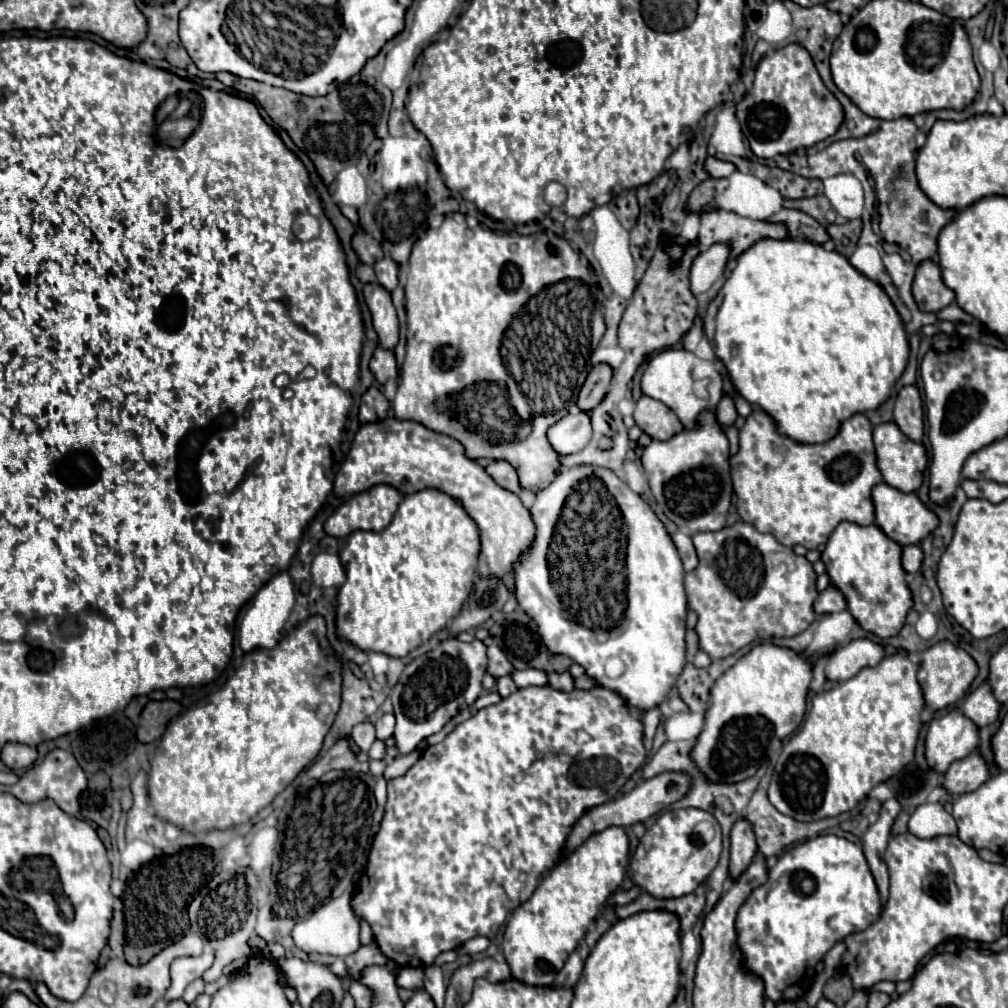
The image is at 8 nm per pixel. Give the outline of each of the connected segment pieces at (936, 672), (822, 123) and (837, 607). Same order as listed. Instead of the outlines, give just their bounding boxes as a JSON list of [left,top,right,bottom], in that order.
[[918,640,978,710],[736,44,844,158],[814,586,846,614]]

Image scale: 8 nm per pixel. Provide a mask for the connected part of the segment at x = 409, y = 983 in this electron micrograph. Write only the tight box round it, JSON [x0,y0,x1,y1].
[396,968,424,990]

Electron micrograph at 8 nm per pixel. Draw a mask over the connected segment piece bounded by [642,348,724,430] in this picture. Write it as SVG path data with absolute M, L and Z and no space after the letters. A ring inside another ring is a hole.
M666 348L662 352L658 352L656 356L650 358L648 366L646 366L646 372L642 374L642 392L654 400L660 400L664 402L678 418L680 422L684 424L684 428L692 430L698 426L698 418L704 410L710 410L710 412L716 412L714 410L714 400L716 404L720 402L722 398L722 374L718 372L718 368L714 366L714 362L708 362L708 360L702 360L698 358L696 354L688 352L688 350L674 350L674 348ZM700 378L708 378L710 384L708 384L708 398L698 398L694 394L694 382L700 380Z

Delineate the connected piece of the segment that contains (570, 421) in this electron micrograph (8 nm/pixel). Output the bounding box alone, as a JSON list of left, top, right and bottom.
[548,412,592,456]

